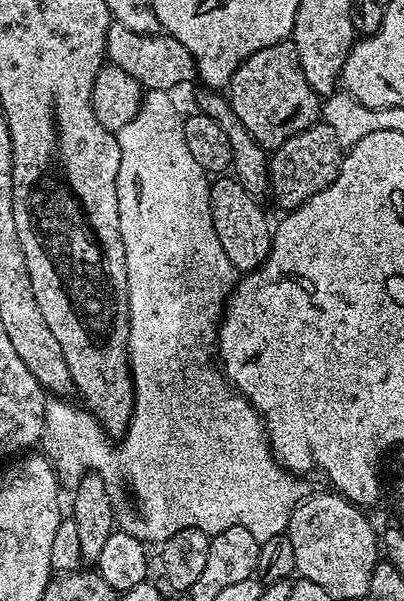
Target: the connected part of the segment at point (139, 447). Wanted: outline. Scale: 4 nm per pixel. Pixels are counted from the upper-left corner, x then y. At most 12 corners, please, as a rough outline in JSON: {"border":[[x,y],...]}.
{"border":[[170,93],[116,133],[146,541],[307,491],[212,368],[233,263]]}

